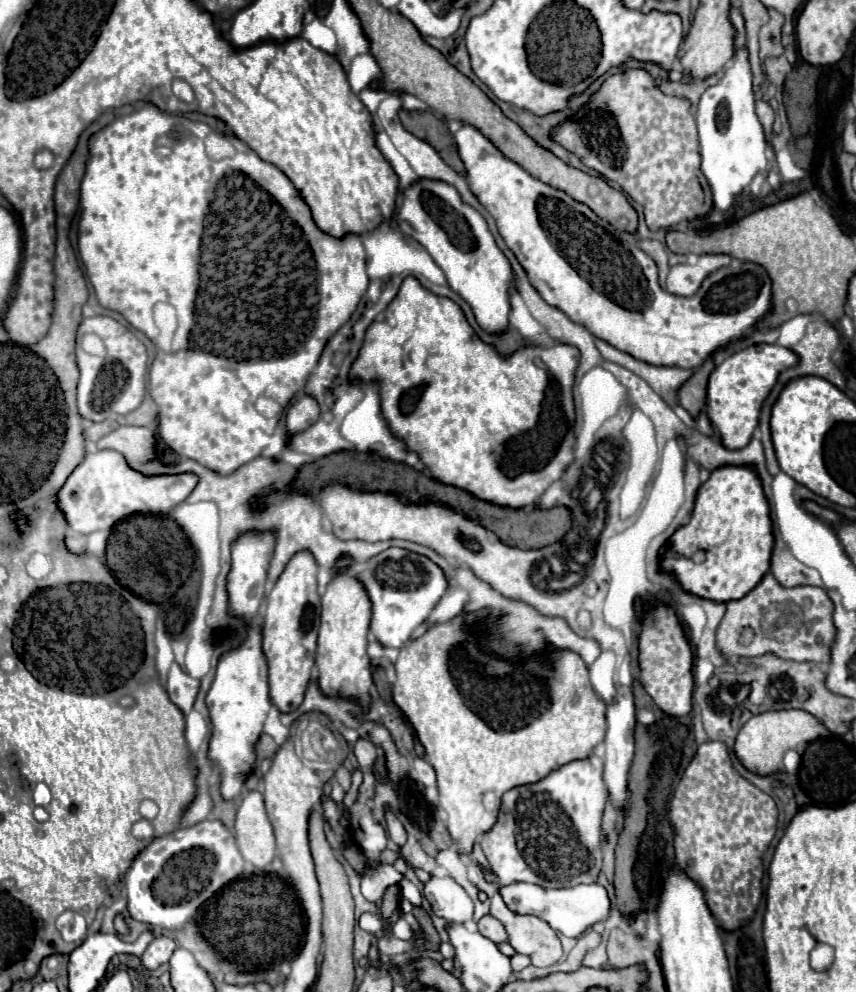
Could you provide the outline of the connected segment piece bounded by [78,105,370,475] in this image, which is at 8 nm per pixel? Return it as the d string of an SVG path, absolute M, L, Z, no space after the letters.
M146 105L130 115L118 117L114 123L106 125L102 131L98 131L90 139L90 159L88 159L86 175L80 187L80 205L82 205L82 217L80 217L78 251L86 265L88 279L94 285L100 305L122 313L122 317L132 327L144 331L148 337L158 337L158 325L154 323L156 303L168 303L178 313L178 327L174 331L170 349L168 351L158 349L158 355L150 367L150 395L160 407L158 435L180 457L194 459L200 465L206 465L222 475L228 475L240 465L256 459L268 447L270 437L282 417L282 413L274 417L266 417L264 413L258 413L256 401L260 397L266 397L266 399L276 401L280 409L284 409L286 401L290 403L294 395L298 395L298 391L306 387L312 375L312 369L318 365L318 359L326 343L350 319L350 315L356 311L362 295L368 289L370 279L366 275L366 253L362 247L362 239L358 235L346 235L344 239L334 239L322 233L312 221L308 205L302 201L302 197L298 195L294 185L288 181L288 177L272 163L262 161L238 137L216 132L200 121L188 121L184 117L162 113L154 105Z

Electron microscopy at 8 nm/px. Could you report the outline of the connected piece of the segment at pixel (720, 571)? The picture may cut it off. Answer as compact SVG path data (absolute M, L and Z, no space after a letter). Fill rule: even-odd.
M720 467L700 485L692 517L686 525L678 527L668 541L668 561L660 565L660 571L674 575L684 593L714 603L728 603L742 599L758 585L762 575L770 569L772 545L768 501L756 471L752 467ZM696 551L706 553L702 563L692 561Z

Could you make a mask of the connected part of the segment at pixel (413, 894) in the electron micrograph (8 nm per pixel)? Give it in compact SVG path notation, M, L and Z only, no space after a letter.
M402 879L400 889L402 889L400 893L402 893L404 899L408 899L412 905L420 905L420 891L418 891L416 885L412 885L408 879Z

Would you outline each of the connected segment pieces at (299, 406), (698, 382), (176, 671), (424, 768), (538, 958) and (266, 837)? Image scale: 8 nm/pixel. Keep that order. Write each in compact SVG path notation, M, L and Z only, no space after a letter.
M300 397L286 415L286 433L298 435L304 429L308 429L312 423L316 423L320 417L320 407L312 397Z
M710 355L698 369L692 371L692 377L682 383L678 389L678 403L692 415L696 417L698 411L704 407L706 401L706 383L708 375L714 369L714 355Z
M176 663L172 665L170 673L168 673L168 685L166 685L166 691L168 691L168 697L172 699L172 703L184 713L188 715L194 707L194 701L196 701L196 695L198 695L198 689L200 689L200 681L198 679L192 679L190 675L186 675Z
M412 757L410 761L410 777L416 781L416 785L428 789L428 787L436 787L436 771L434 767L420 759L420 757Z
M498 890L491 898L490 915L504 925L509 943L516 953L532 957L532 965L548 967L560 959L562 945L556 931L540 917L513 913L503 902Z
M250 791L236 813L236 843L242 857L254 867L266 867L276 857L274 833L266 815L264 799L258 791Z

